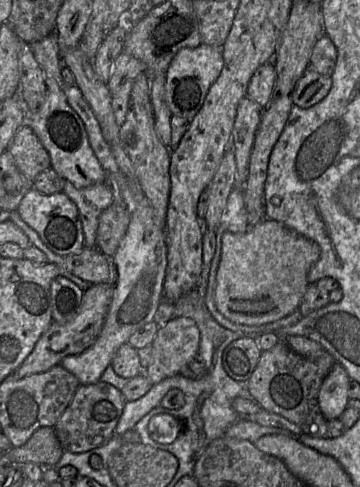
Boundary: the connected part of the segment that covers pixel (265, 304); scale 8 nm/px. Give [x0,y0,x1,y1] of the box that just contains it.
[215,217,319,326]

